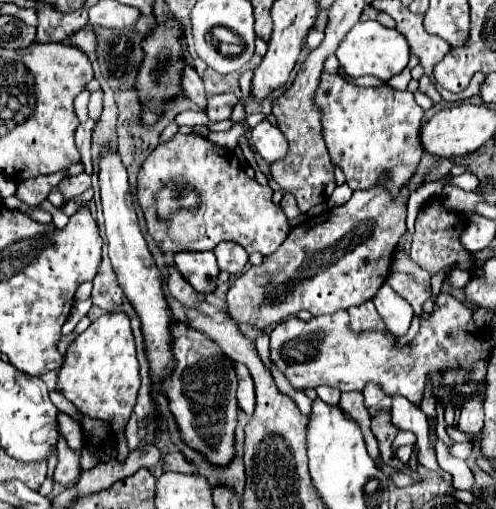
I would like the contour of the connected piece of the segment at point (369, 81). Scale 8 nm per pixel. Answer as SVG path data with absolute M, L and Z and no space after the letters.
M346 75L343 78L344 80L346 80L346 82L357 84L359 86L364 86L364 87L378 87L385 84L385 82L373 76L363 76L355 79L349 75Z

